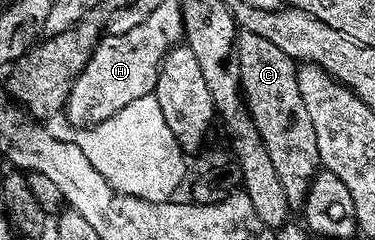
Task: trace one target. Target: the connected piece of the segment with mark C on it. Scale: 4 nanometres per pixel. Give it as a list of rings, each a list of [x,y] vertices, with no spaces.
[[[243,31],[238,33],[238,57],[246,109],[260,132],[268,158],[272,158],[272,166],[276,166],[276,174],[280,174],[280,186],[288,194],[291,209],[301,209],[310,180],[320,171],[320,161],[312,117],[304,107],[304,98],[300,98],[296,61],[284,54],[280,46],[272,46],[268,38]]]

